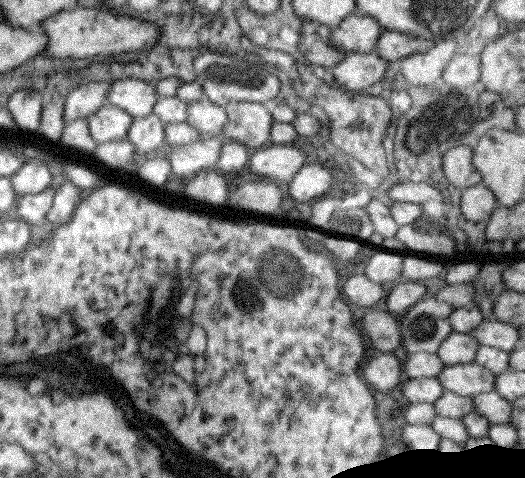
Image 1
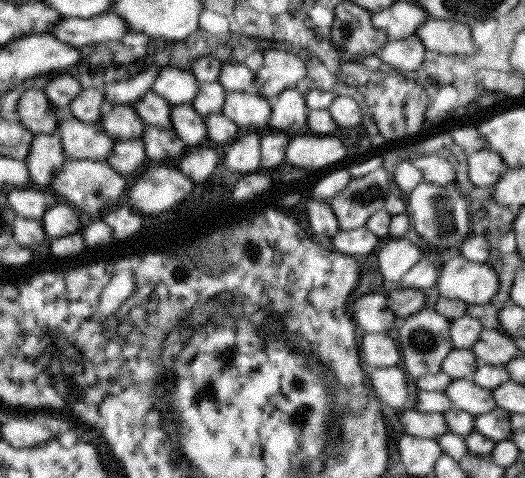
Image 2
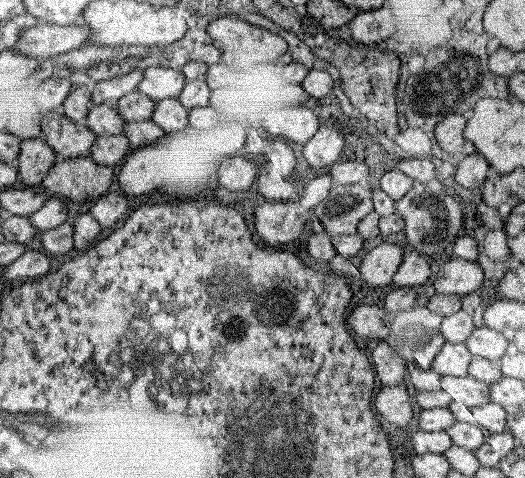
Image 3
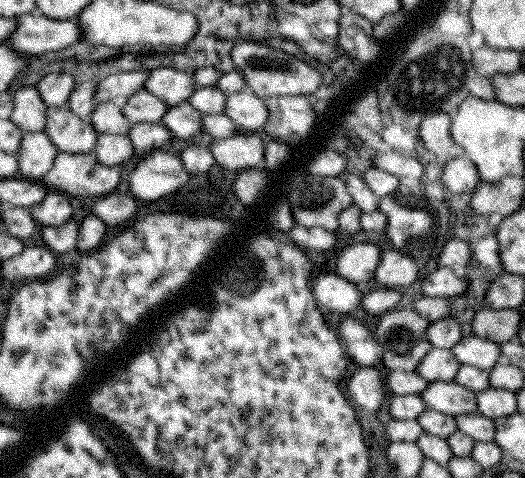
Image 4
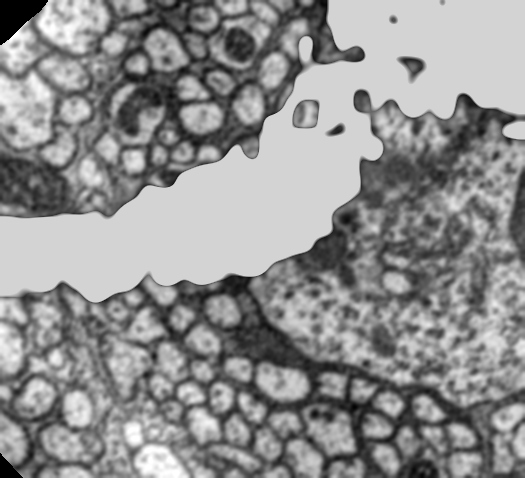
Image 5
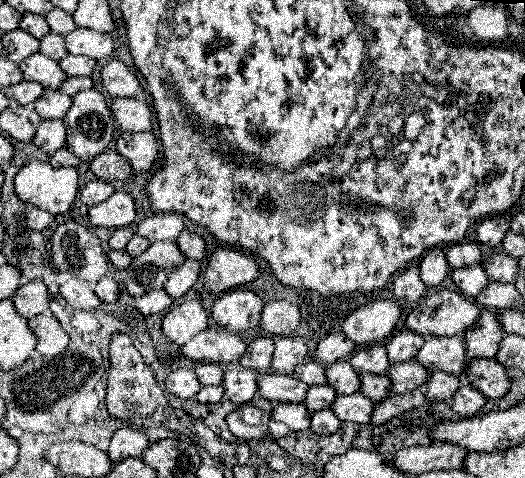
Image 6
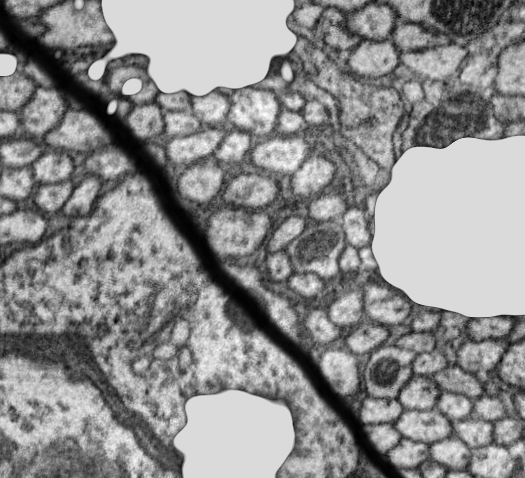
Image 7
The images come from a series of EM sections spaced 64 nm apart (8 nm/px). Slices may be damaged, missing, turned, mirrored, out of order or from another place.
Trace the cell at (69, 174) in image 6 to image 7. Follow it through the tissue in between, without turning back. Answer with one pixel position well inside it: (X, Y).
(425, 322)

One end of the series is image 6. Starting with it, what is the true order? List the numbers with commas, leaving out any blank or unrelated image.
6, 2, 5, 3, 4, 1, 7

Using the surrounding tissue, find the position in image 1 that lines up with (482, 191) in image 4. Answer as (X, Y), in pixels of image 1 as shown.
(502, 216)

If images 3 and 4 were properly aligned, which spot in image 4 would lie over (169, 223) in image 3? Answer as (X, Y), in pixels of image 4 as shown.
(188, 234)

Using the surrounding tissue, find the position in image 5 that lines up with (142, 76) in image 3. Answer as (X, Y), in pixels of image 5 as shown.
(214, 448)

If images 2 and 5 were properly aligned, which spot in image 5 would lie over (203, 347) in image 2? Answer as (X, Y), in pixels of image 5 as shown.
(392, 191)

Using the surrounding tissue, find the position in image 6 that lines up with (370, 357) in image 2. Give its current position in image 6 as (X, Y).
(148, 109)

